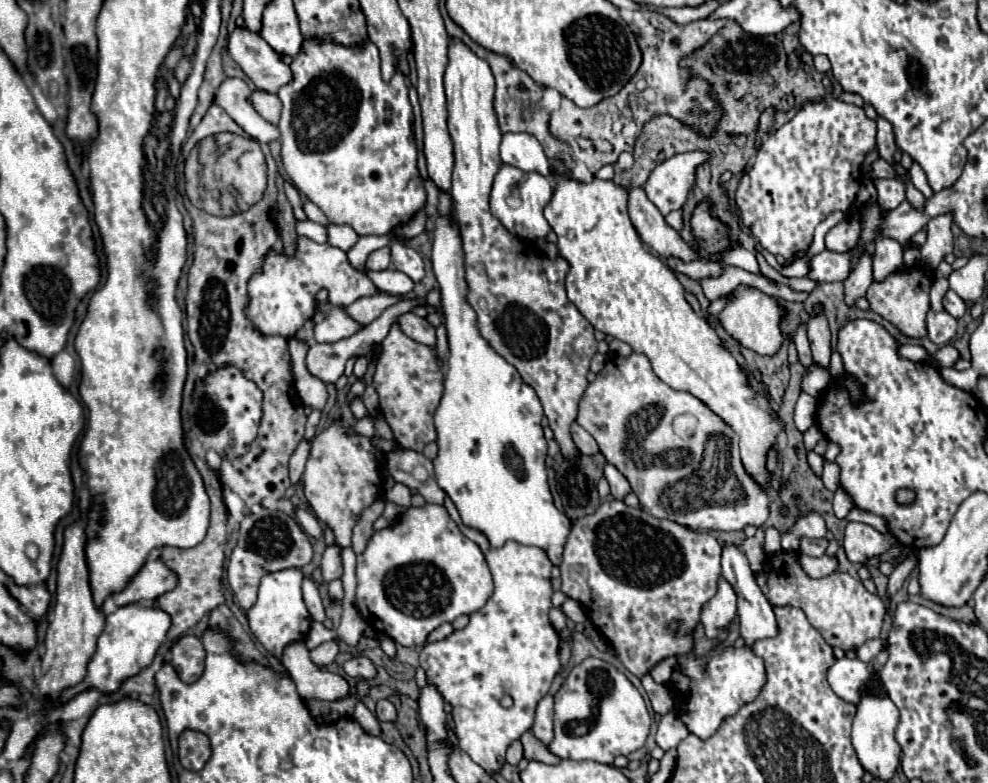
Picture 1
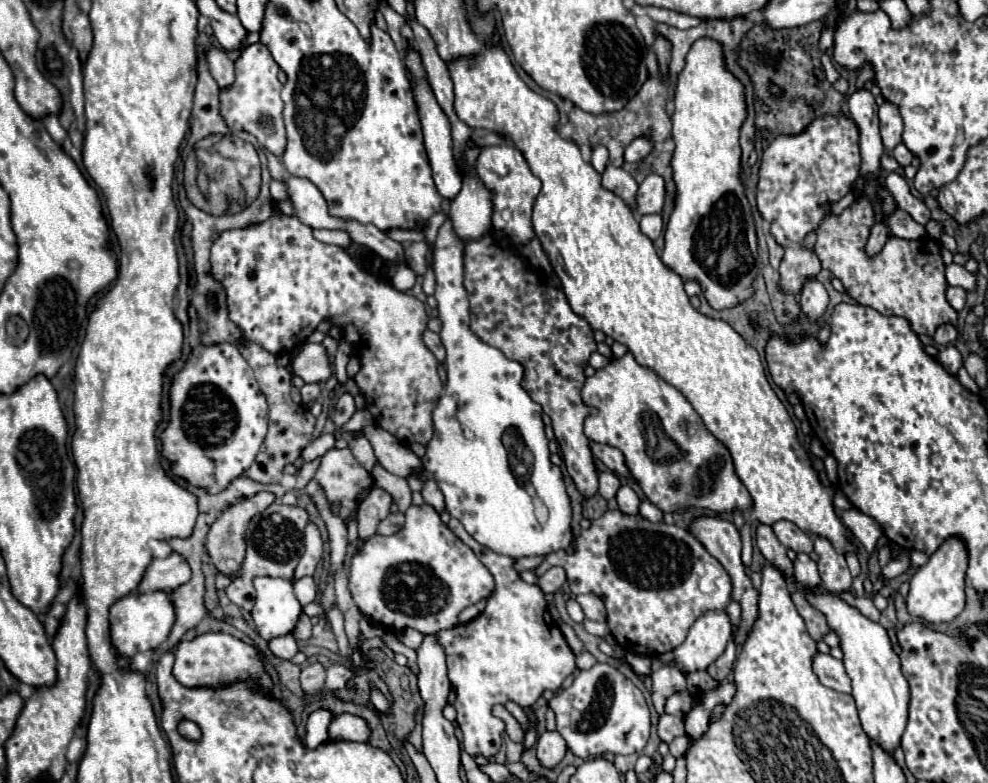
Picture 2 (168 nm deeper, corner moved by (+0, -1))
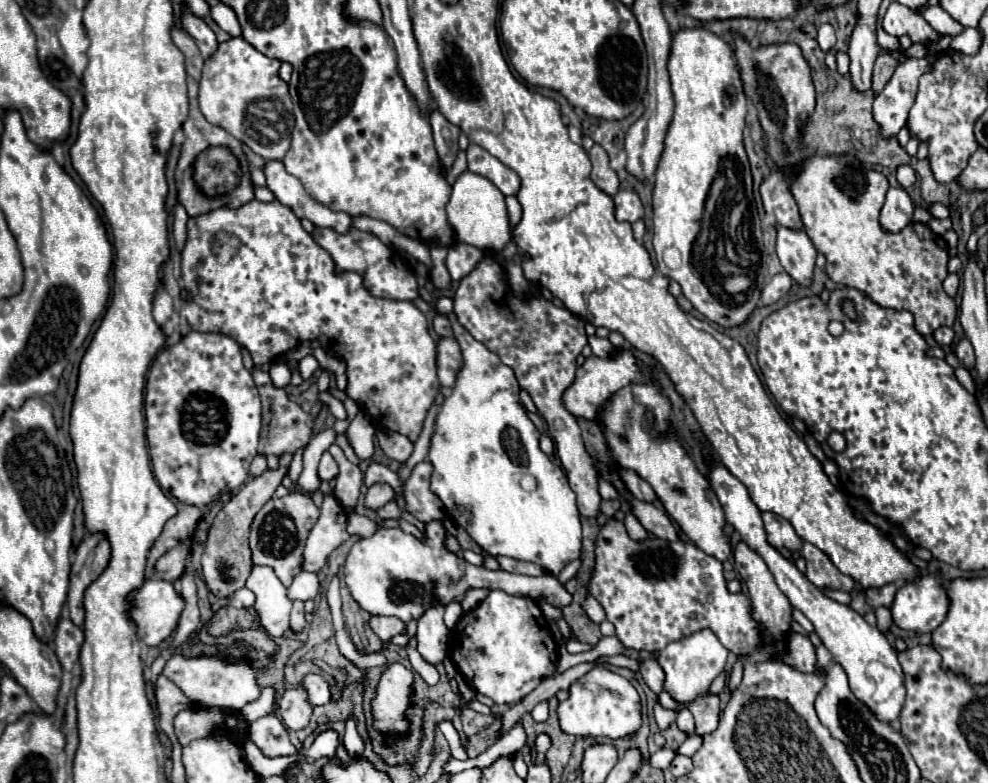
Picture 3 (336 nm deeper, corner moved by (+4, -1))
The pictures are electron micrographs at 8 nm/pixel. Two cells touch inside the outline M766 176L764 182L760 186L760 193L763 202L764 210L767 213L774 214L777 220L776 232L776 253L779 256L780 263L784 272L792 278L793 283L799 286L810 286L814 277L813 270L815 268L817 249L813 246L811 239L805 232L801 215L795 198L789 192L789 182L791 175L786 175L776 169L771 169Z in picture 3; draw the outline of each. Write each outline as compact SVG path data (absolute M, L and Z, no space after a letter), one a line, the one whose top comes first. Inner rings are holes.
M771 169L760 186L764 210L774 214L776 226L791 229L804 228L795 198L789 192L791 175Z
M776 226L776 253L784 272L799 286L810 286L814 277L817 249L804 228Z

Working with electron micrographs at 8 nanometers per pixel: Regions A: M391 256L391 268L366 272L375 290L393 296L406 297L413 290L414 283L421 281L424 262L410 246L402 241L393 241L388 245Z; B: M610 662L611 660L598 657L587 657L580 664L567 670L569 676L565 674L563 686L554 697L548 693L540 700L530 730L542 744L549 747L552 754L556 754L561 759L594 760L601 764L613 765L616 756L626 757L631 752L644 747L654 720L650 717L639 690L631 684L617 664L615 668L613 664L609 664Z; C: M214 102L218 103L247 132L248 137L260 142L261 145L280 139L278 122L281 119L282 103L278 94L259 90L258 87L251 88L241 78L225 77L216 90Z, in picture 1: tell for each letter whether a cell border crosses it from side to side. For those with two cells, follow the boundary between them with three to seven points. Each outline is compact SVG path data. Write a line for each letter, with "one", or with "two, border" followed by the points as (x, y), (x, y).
A: two, border (391, 267), (402, 271), (413, 283)
B: two, border (554, 697), (553, 737), (548, 743), (549, 746)
C: two, border (253, 88), (246, 97), (248, 103), (256, 113), (277, 127)

